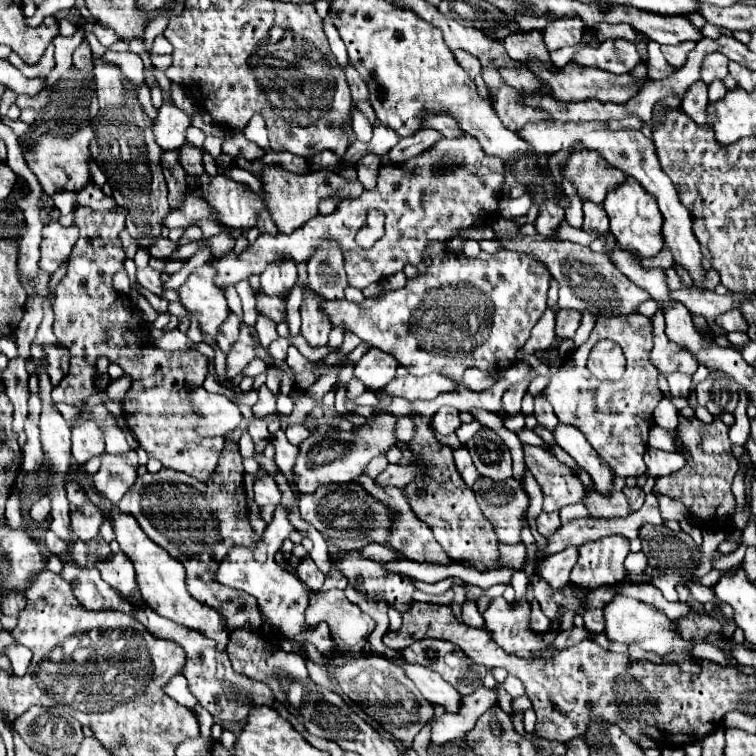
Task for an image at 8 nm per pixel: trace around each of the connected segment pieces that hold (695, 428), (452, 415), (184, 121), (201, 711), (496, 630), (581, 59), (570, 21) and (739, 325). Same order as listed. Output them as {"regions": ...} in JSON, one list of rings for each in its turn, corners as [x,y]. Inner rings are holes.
{"regions":[[[[696,417],[690,418],[690,420],[681,418],[679,428],[677,428],[675,450],[677,450],[679,442],[685,444],[691,450],[693,462],[687,462],[687,466],[679,472],[657,478],[657,484],[655,484],[657,492],[661,492],[665,496],[671,496],[671,498],[677,498],[683,504],[687,504],[689,508],[695,508],[701,502],[719,506],[725,500],[725,510],[733,510],[735,498],[731,494],[731,482],[733,482],[733,478],[739,470],[739,464],[737,464],[737,460],[731,452],[729,426],[725,426],[719,418],[715,418],[711,424],[705,424]],[[689,474],[691,474],[691,478],[685,478]]],[[[443,406],[433,416],[433,428],[441,434],[451,434],[461,426],[461,418],[459,412],[449,406]]],[[[165,102],[153,122],[153,134],[163,150],[177,150],[187,140],[187,128],[191,126],[191,116],[177,108],[173,102]]],[[[199,704],[194,707],[194,713],[198,719],[200,735],[206,738],[210,737],[211,727],[213,726],[213,722],[215,722],[213,716],[203,706],[199,706]]],[[[503,596],[493,598],[483,614],[485,628],[505,652],[519,654],[521,658],[549,660],[555,646],[545,644],[543,636],[535,636],[535,632],[529,628],[529,612],[531,608],[525,598],[513,604],[509,604]]],[[[605,40],[597,48],[583,48],[581,52],[577,52],[573,62],[581,66],[597,66],[603,70],[613,70],[615,74],[627,74],[643,60],[633,42]]],[[[559,18],[545,28],[545,42],[549,48],[557,48],[557,44],[577,44],[583,36],[583,20],[581,18]]],[[[729,310],[729,312],[721,314],[721,316],[715,320],[715,324],[717,324],[719,328],[723,328],[725,332],[731,332],[731,330],[747,332],[747,330],[749,330],[749,324],[747,324],[747,320],[743,318],[741,310]]]]}

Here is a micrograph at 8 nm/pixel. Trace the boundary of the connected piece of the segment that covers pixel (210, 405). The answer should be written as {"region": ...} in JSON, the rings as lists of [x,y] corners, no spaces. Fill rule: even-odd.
{"region":[[[193,386],[193,390],[195,392],[189,396],[193,408],[203,414],[203,422],[197,426],[197,432],[201,436],[227,436],[241,424],[243,414],[227,396],[211,394],[205,388],[197,386]]]}

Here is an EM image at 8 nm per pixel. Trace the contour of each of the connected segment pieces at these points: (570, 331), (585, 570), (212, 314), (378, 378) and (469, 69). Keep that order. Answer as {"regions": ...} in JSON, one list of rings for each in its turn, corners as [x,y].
{"regions":[[[[559,310],[557,320],[555,320],[555,334],[559,338],[573,338],[579,324],[581,324],[579,310]]],[[[607,536],[579,548],[579,560],[571,570],[571,584],[581,588],[615,586],[627,578],[623,566],[629,542],[623,536]]],[[[211,264],[195,268],[187,282],[179,288],[179,296],[183,306],[197,314],[199,328],[211,336],[217,336],[231,310],[227,308],[223,290],[215,286],[215,268]]],[[[369,348],[365,352],[365,356],[355,364],[353,374],[357,378],[361,378],[361,382],[367,386],[367,390],[375,392],[395,378],[397,366],[399,366],[399,362],[395,360],[395,356],[379,350],[379,348]]],[[[453,50],[453,56],[455,56],[457,64],[459,64],[471,78],[479,76],[479,72],[481,72],[481,64],[477,62],[475,56],[471,56],[469,52],[463,52],[463,50]]]]}

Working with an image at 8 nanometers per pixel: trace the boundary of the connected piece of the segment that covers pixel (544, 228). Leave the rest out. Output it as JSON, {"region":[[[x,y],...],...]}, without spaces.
{"region":[[[553,202],[541,204],[539,206],[539,218],[537,218],[537,232],[541,236],[551,236],[557,224],[564,220],[565,212],[562,208],[557,208]]]}

